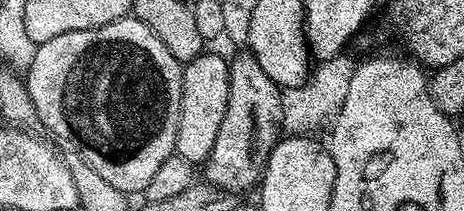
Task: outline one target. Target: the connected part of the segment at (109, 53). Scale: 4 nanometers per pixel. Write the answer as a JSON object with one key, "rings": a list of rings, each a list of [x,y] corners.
{"rings":[[[125,17],[110,25],[102,25],[98,29],[82,29],[74,33],[62,33],[50,41],[39,44],[34,53],[33,63],[26,70],[26,84],[36,110],[39,126],[44,126],[53,135],[53,137],[51,136],[53,140],[61,139],[65,143],[63,145],[65,148],[76,151],[83,161],[90,165],[91,169],[94,169],[103,180],[114,185],[116,189],[125,193],[132,193],[132,191],[140,193],[143,192],[146,185],[150,185],[150,181],[154,177],[155,171],[161,167],[162,161],[166,161],[166,157],[170,157],[175,152],[180,106],[182,105],[183,76],[184,68],[174,57],[174,53],[170,53],[170,49],[166,49],[166,45],[162,45],[162,41],[158,41],[158,37],[154,37],[154,33],[150,33],[150,29],[146,29],[146,25],[142,25],[142,21],[138,21],[134,17]]]}

